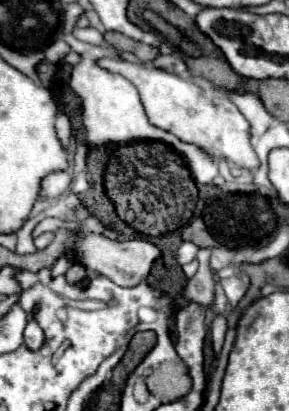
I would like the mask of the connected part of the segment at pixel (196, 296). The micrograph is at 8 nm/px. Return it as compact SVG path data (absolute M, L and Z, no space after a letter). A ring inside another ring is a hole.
M200 250L200 270L194 278L188 280L188 286L184 288L184 296L190 302L198 302L204 306L212 304L214 298L214 280L210 270L210 250Z

